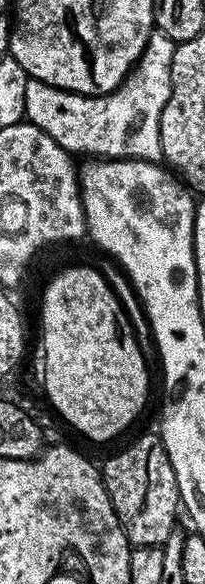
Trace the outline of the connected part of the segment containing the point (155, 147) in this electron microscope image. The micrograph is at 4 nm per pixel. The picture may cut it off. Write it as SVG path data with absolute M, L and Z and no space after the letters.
M154 30L149 34L147 45L143 49L143 53L139 57L139 61L134 65L128 77L119 84L111 93L106 95L76 95L73 91L61 91L58 87L47 85L38 79L30 79L27 81L26 89L26 107L24 118L28 122L34 123L39 129L43 129L43 133L47 133L47 137L51 137L56 143L61 146L64 151L68 151L74 157L96 157L99 159L145 159L149 163L158 162L162 158L161 154L161 118L163 117L163 109L167 105L167 97L171 97L171 61L175 57L175 49L177 44L174 43L171 37L167 37L167 33Z

